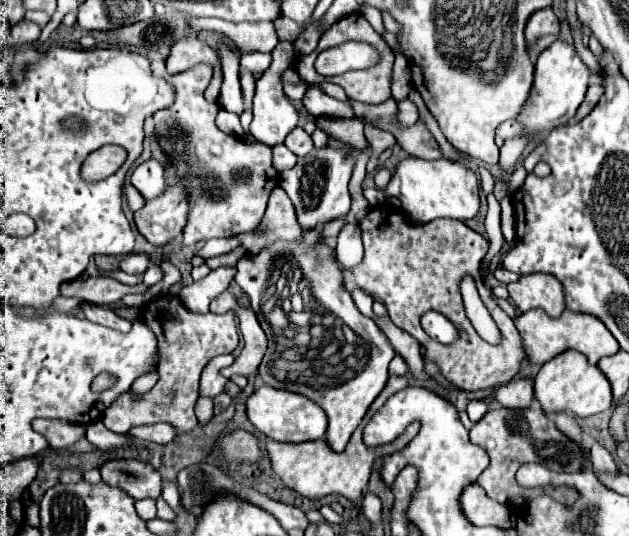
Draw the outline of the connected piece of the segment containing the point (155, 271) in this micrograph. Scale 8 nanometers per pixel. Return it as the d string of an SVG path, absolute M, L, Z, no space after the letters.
M149 265L149 269L145 271L145 275L143 275L143 281L151 287L151 285L155 285L155 283L159 283L163 279L163 269L159 267L159 265Z

